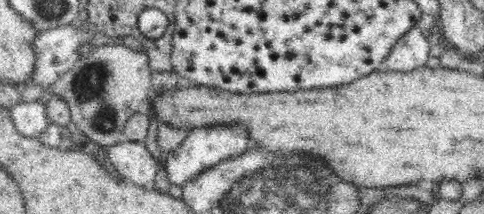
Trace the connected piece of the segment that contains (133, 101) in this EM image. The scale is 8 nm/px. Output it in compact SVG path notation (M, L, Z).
M109 44L95 47L85 58L81 57L71 70L51 88L52 96L59 96L71 111L71 122L74 122L89 140L104 146L106 149L121 142L124 128L130 116L152 96L151 67L149 55L122 44Z

